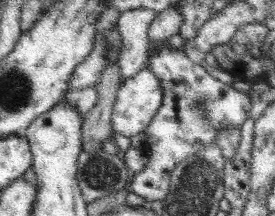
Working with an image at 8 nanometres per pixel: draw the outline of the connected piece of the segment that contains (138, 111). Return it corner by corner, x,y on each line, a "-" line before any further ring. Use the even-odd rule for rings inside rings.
147,67
121,87
115,105
114,127
127,137
137,136
151,126
166,98
162,80

